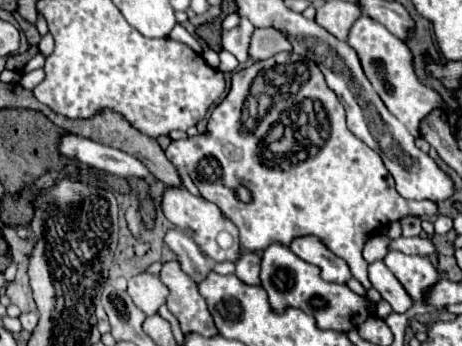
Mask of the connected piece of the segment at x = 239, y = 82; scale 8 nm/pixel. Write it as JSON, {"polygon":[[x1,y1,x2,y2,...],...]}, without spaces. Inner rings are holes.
{"polygon":[[291,52,275,54,267,60,259,60,243,70,233,72,231,88,223,102,217,104,211,112,207,132,187,136,183,140,173,140,165,154,179,170,187,170,201,196,217,204,223,216,227,216,239,228,241,246,245,250,257,252,275,242,289,244,297,236,313,234,319,236,333,254,347,262,351,274,363,284,363,288,371,288,367,278,367,262,363,258,363,246,369,236,383,232,389,222,401,220,405,216,423,218,437,214,435,202,407,200,397,194,395,182,379,154,371,150,363,140,355,138,351,130,347,130,343,106,339,106,339,98,335,98,335,92,327,86,319,66],[259,76,267,78,265,90,271,98,271,106,267,114,257,122,255,130,249,132,241,122,241,110,251,92,251,86]]}

